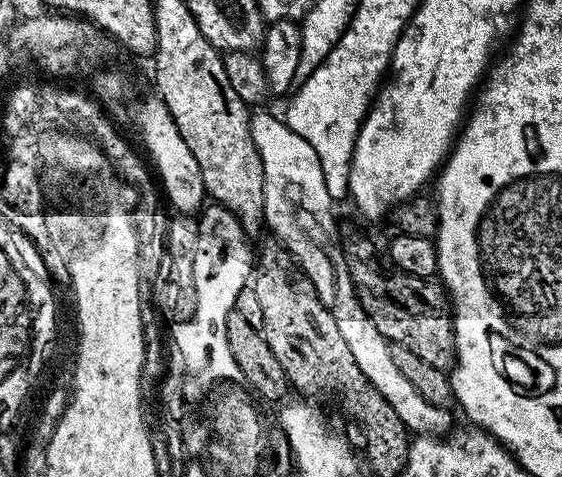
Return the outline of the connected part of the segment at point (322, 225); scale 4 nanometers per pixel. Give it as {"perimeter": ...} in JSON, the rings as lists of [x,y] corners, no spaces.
{"perimeter":[[[261,111],[258,115],[256,112],[249,120],[249,128],[251,129],[251,137],[255,141],[255,149],[263,161],[265,227],[268,230],[273,230],[270,231],[272,238],[276,239],[278,243],[282,243],[299,261],[303,273],[307,273],[307,277],[311,277],[311,285],[315,285],[315,293],[319,297],[319,301],[323,301],[323,305],[331,313],[331,317],[335,317],[335,325],[339,325],[339,333],[342,335],[343,341],[347,341],[351,354],[355,357],[355,362],[359,364],[359,369],[363,369],[363,377],[367,377],[367,381],[371,381],[371,385],[375,385],[375,389],[379,393],[383,393],[383,397],[391,405],[391,409],[395,409],[395,413],[399,413],[399,421],[403,421],[403,425],[410,432],[417,431],[413,433],[418,436],[444,436],[448,432],[445,430],[453,423],[452,417],[449,416],[450,412],[446,408],[437,406],[430,399],[424,399],[419,393],[419,389],[415,389],[415,385],[411,385],[411,381],[407,381],[407,377],[403,377],[403,373],[399,373],[395,361],[391,361],[390,342],[375,329],[374,322],[363,311],[363,305],[360,304],[359,297],[356,295],[356,287],[352,283],[351,273],[348,272],[345,252],[342,250],[342,236],[337,235],[337,219],[333,216],[335,200],[331,197],[331,193],[327,193],[327,181],[323,181],[323,165],[319,165],[319,156],[315,153],[315,149],[311,149],[311,145],[307,145],[307,141],[303,141],[303,137],[299,137],[299,133],[290,129],[285,124],[284,118],[277,116],[276,119],[269,111]]]}

